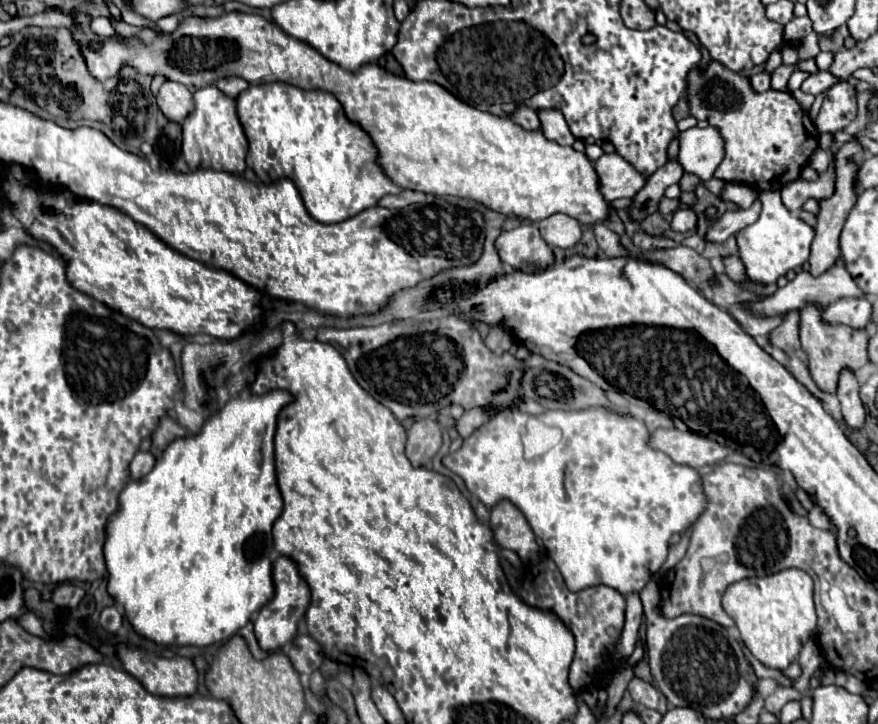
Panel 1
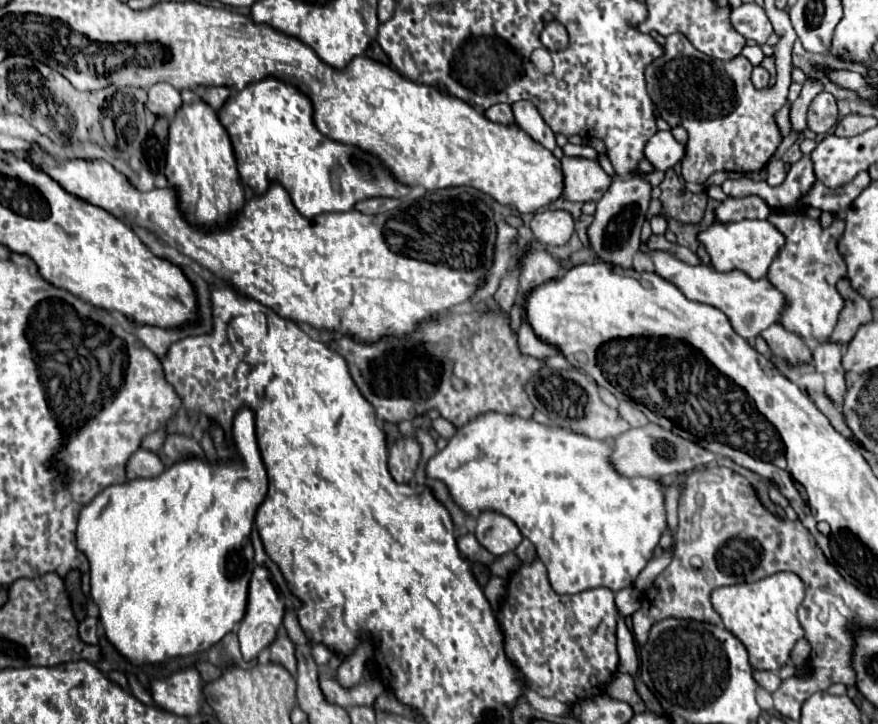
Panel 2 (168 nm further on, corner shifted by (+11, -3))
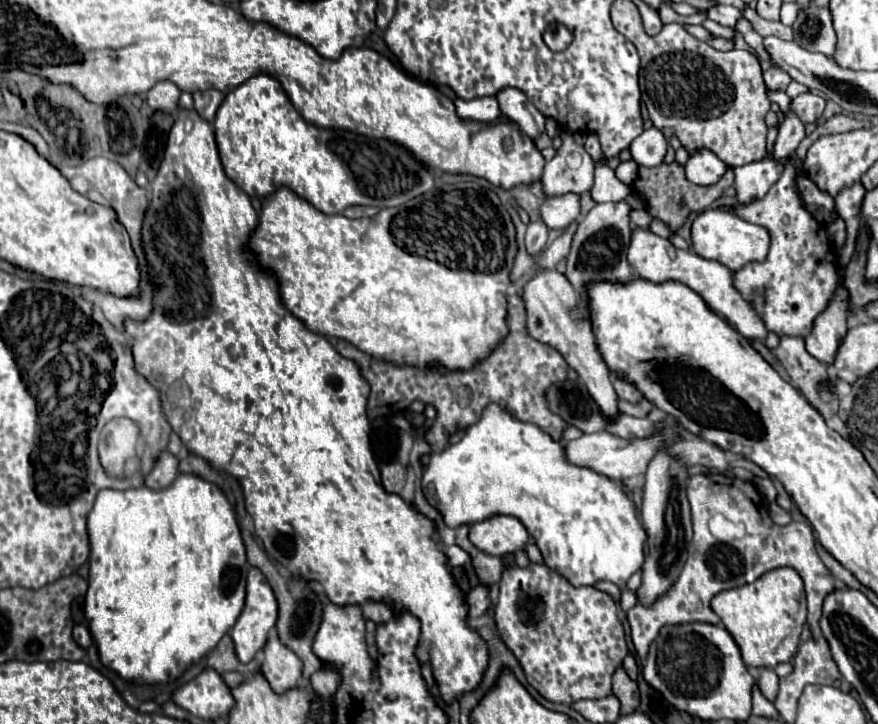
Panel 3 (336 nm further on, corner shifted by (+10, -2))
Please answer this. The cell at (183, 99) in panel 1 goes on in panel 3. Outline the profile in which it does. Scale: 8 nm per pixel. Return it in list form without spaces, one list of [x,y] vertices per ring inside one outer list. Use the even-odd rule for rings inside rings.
[[[158,82],[152,90],[146,94],[146,102],[152,110],[162,110],[162,112],[172,112],[178,106],[180,90],[172,82]]]

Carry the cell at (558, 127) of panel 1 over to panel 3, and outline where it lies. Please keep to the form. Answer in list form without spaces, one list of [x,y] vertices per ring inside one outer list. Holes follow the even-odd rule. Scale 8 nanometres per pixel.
[[[502,88],[502,92],[496,94],[496,100],[500,104],[500,112],[516,122],[524,134],[536,138],[544,132],[546,118],[538,108],[534,108],[534,104],[530,104],[524,92],[518,92],[518,88]]]

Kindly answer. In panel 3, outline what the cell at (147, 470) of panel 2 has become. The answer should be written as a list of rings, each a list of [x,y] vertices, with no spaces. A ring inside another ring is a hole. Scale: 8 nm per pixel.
[[[164,450],[154,470],[146,476],[144,484],[152,490],[162,490],[162,488],[168,488],[176,480],[176,476],[178,476],[178,458],[168,450]]]

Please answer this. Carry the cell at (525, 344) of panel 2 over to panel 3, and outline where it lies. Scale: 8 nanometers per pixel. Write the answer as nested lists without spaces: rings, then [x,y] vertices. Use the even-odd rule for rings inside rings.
[[[540,270],[524,286],[524,300],[528,310],[528,332],[532,338],[554,346],[566,358],[568,366],[578,372],[584,380],[590,396],[598,408],[602,408],[602,416],[618,416],[618,396],[610,382],[610,370],[602,364],[602,356],[598,356],[598,348],[594,348],[594,332],[590,328],[590,320],[582,316],[582,298],[574,292],[564,274],[556,270]]]

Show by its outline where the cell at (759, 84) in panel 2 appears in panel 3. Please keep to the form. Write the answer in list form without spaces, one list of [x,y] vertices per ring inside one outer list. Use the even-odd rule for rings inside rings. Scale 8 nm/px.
[[[770,66],[766,72],[764,72],[764,82],[770,90],[786,90],[786,86],[790,84],[790,76],[776,68],[776,66]]]

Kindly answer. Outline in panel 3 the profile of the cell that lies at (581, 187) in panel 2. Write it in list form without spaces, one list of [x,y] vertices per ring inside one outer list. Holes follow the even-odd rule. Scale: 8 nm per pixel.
[[[560,132],[562,146],[556,150],[556,156],[544,166],[542,172],[542,190],[544,196],[562,196],[568,192],[582,194],[592,188],[594,180],[594,162],[590,154],[576,144],[572,132]]]

